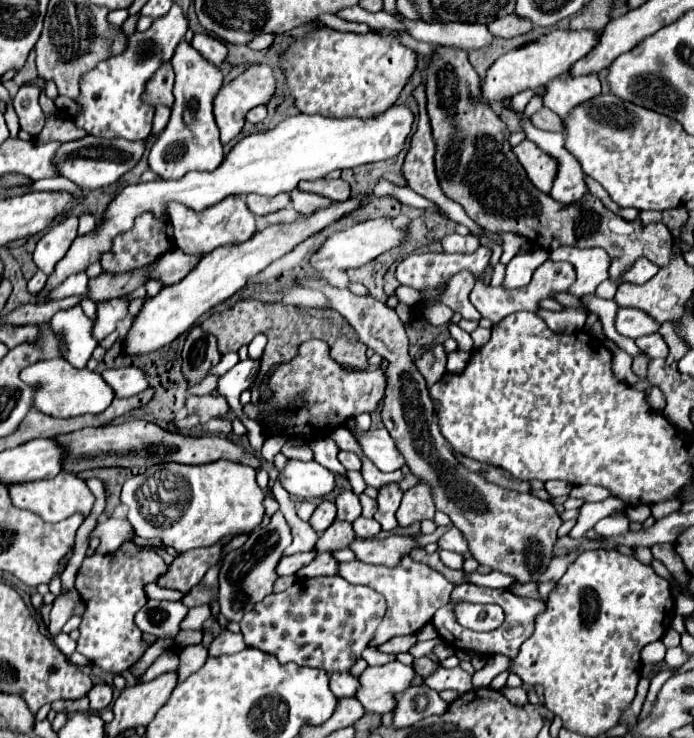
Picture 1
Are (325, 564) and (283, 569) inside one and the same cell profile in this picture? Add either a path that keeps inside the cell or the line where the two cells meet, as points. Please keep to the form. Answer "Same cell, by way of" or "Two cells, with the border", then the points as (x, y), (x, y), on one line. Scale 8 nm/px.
Two cells, with the border (295, 575), (302, 567), (314, 561), (319, 552)

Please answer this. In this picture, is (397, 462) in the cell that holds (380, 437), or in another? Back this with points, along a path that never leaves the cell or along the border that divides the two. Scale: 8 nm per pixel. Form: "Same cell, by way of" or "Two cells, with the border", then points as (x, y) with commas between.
Same cell, by way of (388, 449)

